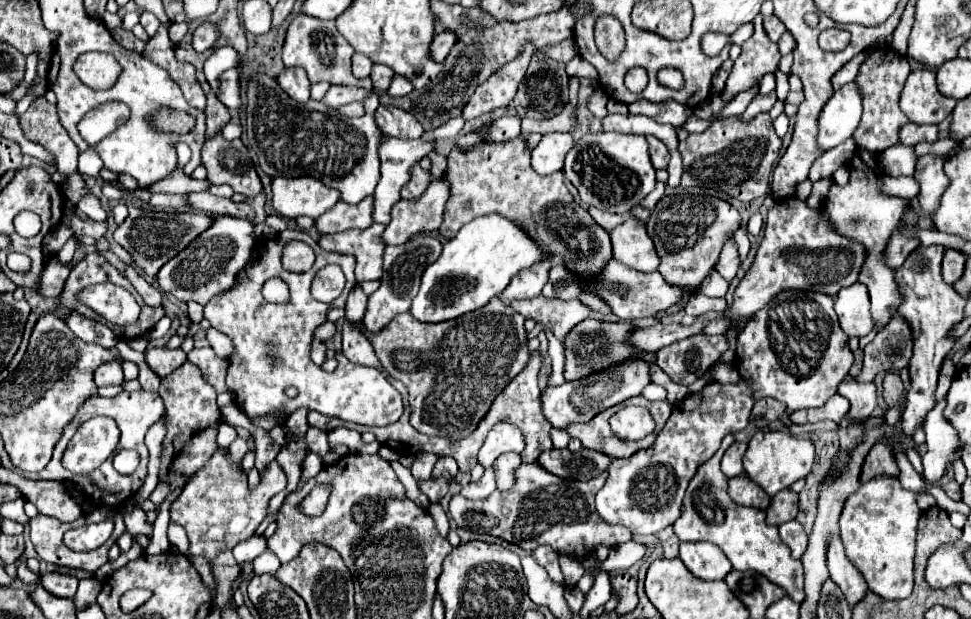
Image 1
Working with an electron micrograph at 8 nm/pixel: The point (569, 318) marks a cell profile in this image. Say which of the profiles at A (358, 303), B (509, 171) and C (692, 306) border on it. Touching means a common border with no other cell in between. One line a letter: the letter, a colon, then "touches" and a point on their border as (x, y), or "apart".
A: apart
B: touches (585, 306)
C: apart

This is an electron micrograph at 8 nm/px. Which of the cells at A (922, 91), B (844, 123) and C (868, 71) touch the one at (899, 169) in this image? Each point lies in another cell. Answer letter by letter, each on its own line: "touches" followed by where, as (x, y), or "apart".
A: apart
B: apart
C: touches (887, 148)

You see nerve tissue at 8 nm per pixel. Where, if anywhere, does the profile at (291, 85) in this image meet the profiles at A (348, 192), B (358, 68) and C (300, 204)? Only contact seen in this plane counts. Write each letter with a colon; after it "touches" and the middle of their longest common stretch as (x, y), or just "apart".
A: touches (288, 94)
B: apart
C: apart

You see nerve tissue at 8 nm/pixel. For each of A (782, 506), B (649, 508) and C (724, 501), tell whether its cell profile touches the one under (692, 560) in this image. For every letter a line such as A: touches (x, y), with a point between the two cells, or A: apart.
A: apart
B: apart
C: touches (713, 544)

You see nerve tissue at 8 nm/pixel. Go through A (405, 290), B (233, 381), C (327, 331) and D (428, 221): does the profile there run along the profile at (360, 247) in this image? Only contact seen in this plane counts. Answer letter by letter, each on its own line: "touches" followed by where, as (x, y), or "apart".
A: touches (382, 262)
B: touches (341, 254)
C: apart
D: touches (381, 237)

